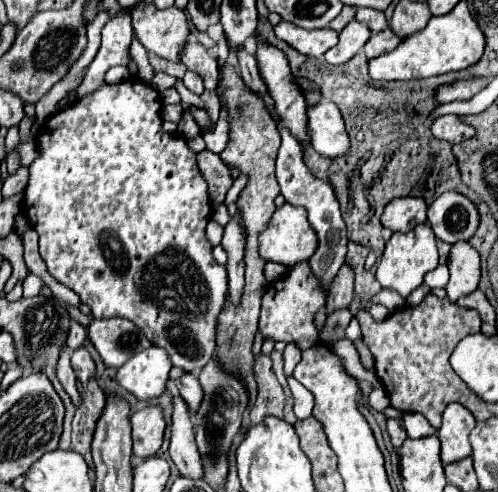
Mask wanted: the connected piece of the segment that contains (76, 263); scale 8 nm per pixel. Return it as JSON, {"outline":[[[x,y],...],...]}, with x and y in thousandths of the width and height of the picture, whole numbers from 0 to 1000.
{"outline":[[[257,159],[241,171],[205,171],[193,187],[161,199],[153,211],[108,232],[80,260],[80,272],[76,272],[80,321],[72,321],[60,333],[60,366],[48,390],[48,431],[64,463],[80,480],[80,520],[92,533],[96,553],[120,577],[149,589],[161,602],[161,610],[181,622],[189,646],[241,642],[241,646],[265,650],[277,667],[285,667],[285,675],[293,675],[293,683],[301,687],[309,703],[321,703],[337,715],[345,740],[357,752],[378,756],[378,760],[398,760],[422,736],[434,711],[434,663],[438,663],[438,642],[450,626],[454,598],[458,598],[458,561],[454,561],[450,541],[430,537],[426,496],[418,492],[410,476],[410,463],[422,447],[426,415],[418,402],[418,378],[394,333],[394,313],[378,301],[378,289],[369,280],[357,280],[353,272],[325,264],[321,224],[325,224],[321,191],[305,175],[281,167],[277,159]]]}

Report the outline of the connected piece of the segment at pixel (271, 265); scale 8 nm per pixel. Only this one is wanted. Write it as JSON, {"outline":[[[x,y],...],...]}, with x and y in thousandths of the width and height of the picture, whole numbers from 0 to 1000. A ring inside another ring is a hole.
{"outline":[[[546,530],[534,533],[530,559],[542,577],[546,577],[546,573],[554,573],[554,569],[564,569],[568,563],[572,565],[576,557],[578,545],[570,539]]]}

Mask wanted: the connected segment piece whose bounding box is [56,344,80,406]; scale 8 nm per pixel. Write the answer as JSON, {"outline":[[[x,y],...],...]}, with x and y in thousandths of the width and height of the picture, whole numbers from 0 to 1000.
{"outline":[[[133,699],[124,703],[120,724],[116,724],[112,764],[116,764],[120,780],[129,785],[129,793],[141,801],[145,817],[157,825],[157,821],[161,821],[161,797],[157,797],[157,789],[153,789],[153,764],[149,764],[149,752],[145,752],[145,744],[141,744],[141,720],[137,720],[137,711],[133,711]]]}

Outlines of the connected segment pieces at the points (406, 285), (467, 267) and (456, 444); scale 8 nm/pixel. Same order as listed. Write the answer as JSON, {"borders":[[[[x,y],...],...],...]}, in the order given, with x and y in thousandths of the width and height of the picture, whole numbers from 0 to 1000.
{"borders":[[[[839,455],[819,476],[787,476],[787,484],[775,492],[771,516],[759,533],[755,565],[767,585],[795,589],[807,606],[815,606],[831,585],[839,585],[851,569],[851,557],[871,549],[880,541],[880,504],[876,504],[876,480],[863,463],[863,455]]],[[[920,492],[908,500],[900,520],[904,573],[896,581],[900,606],[920,610],[924,602],[948,598],[964,573],[964,520],[940,492]]],[[[912,817],[896,825],[888,841],[888,866],[880,874],[880,890],[888,898],[884,931],[892,943],[908,943],[944,927],[948,907],[944,907],[940,886],[952,862],[956,854],[952,846],[944,846],[944,837],[936,837],[936,829]]]]}

